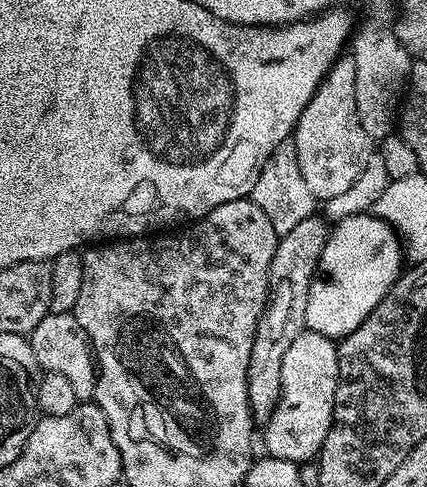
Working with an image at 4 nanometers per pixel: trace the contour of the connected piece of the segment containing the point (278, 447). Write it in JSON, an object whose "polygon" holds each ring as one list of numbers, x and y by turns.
{"polygon":[[306,329,287,347,281,372,281,398,276,411,264,426,265,450,270,457,294,463,312,462,320,454,333,422,335,391,339,379,338,342,327,335]]}

